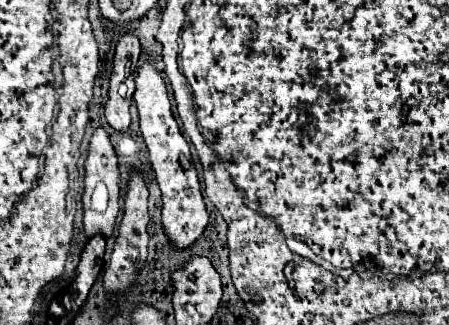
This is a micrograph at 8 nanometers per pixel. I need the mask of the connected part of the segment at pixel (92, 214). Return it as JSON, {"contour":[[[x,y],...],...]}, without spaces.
{"contour":[[[95,130],[91,138],[89,156],[85,160],[85,192],[81,196],[85,210],[83,224],[85,224],[87,240],[93,238],[95,234],[103,234],[105,238],[113,234],[113,226],[119,214],[119,190],[121,190],[121,172],[119,172],[117,154],[109,142],[109,134],[105,130]]]}

